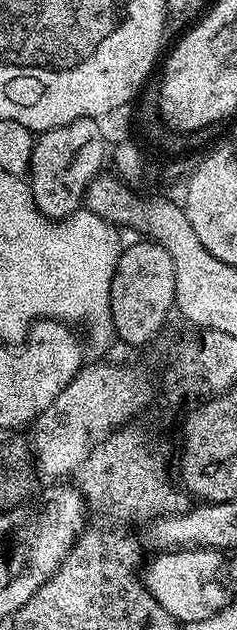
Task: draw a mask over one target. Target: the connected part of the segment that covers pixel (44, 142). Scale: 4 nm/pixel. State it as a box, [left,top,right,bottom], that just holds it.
[29,117,104,219]

